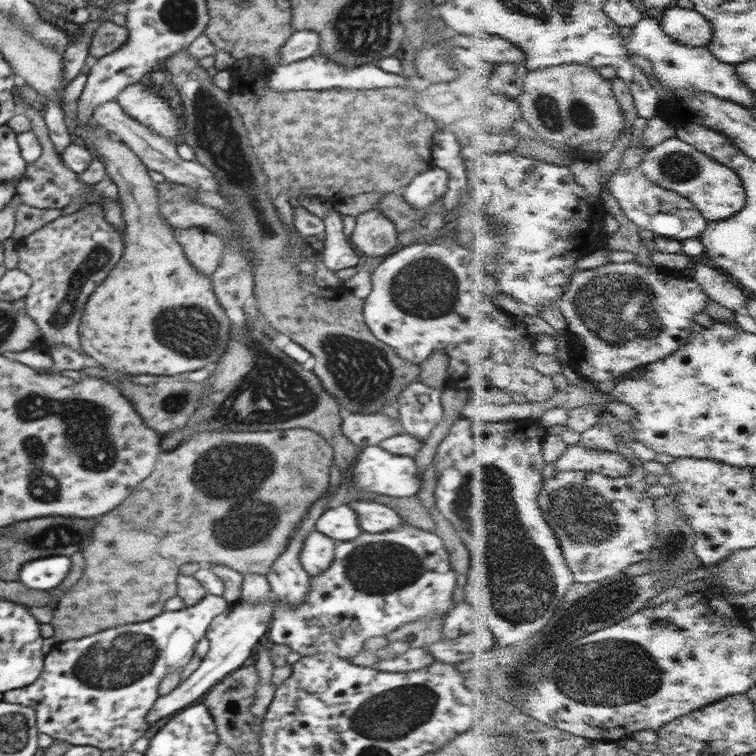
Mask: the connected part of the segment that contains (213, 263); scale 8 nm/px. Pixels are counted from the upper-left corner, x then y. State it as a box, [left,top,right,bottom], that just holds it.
[173,227,223,278]

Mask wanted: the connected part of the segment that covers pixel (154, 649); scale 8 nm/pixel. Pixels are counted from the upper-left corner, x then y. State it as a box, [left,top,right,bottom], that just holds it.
[3,594,229,755]

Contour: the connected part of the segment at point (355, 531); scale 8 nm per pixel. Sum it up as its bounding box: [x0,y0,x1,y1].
[315,504,363,542]

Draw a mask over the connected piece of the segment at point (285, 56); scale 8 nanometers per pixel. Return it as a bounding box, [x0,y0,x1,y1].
[279,30,320,65]

